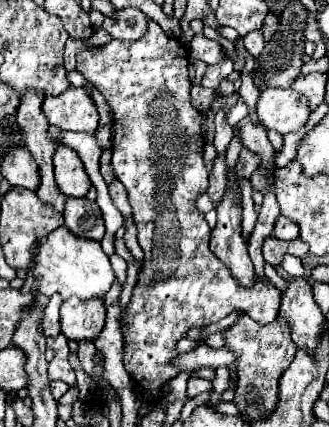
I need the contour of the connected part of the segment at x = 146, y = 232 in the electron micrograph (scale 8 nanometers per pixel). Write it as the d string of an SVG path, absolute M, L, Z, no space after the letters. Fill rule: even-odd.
M148 21L148 33L136 41L136 47L134 43L130 41L110 41L108 45L104 47L96 47L96 49L84 49L82 53L78 53L76 57L78 61L78 71L104 95L106 103L110 105L112 113L114 113L114 137L112 137L112 169L114 169L114 175L116 179L126 187L128 191L128 201L130 201L130 207L132 207L132 215L134 215L134 221L136 221L136 227L138 227L138 243L144 251L144 261L142 261L142 269L138 273L138 281L134 285L134 291L132 291L132 299L130 303L126 305L126 309L122 309L122 315L120 315L120 323L122 323L122 337L124 337L124 365L126 365L126 371L132 375L132 379L142 387L142 395L146 401L160 401L162 399L162 389L168 385L168 381L172 381L174 377L178 377L178 369L172 365L172 359L178 357L178 351L176 351L176 343L180 339L186 337L186 333L194 327L208 327L220 319L224 319L226 315L230 315L232 311L244 311L248 313L254 321L258 323L272 323L276 317L278 317L278 309L280 309L280 291L272 285L272 283L264 283L256 277L256 283L250 287L250 289L242 289L234 277L230 277L230 269L226 269L226 265L222 265L222 261L218 261L214 257L214 253L210 253L210 247L208 247L208 241L210 241L210 227L204 219L204 215L196 209L196 199L202 191L208 189L208 169L202 161L202 151L204 151L204 139L202 139L202 133L200 133L200 113L192 107L190 103L190 77L188 77L188 51L178 43L178 39L174 37L168 37L160 27L158 23L154 21Z

